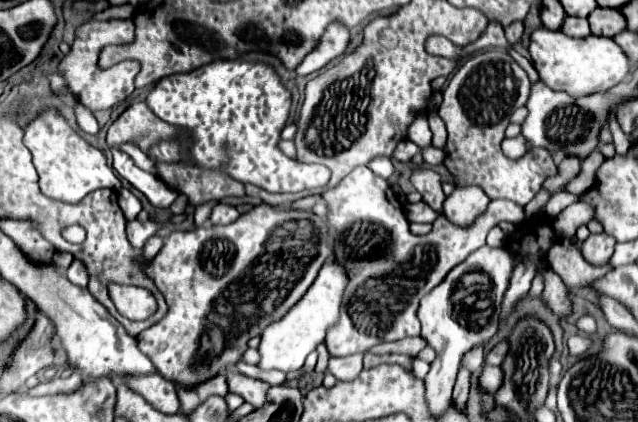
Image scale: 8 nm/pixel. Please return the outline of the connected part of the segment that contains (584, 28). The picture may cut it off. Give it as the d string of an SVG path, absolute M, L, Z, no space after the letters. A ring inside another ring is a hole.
M566 17L562 27L562 33L570 35L570 37L586 37L590 35L590 27L588 27L588 19L580 19L580 17Z

